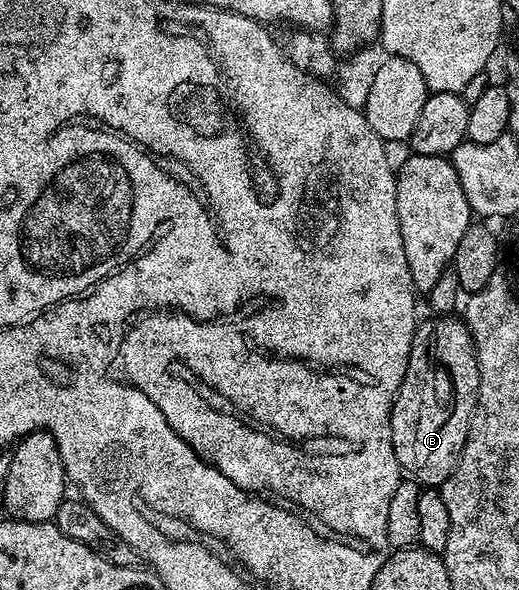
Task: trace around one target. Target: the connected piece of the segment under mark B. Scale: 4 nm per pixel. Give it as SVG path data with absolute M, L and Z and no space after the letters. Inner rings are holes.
M436 315L433 321L421 320L410 347L410 359L406 363L406 375L402 379L396 399L392 402L392 442L394 455L401 470L421 487L439 487L456 470L460 452L468 438L468 425L476 409L476 396L480 386L480 368L476 358L476 344L468 324L456 315ZM448 369L448 381L452 384L452 406L444 406L444 389L432 372Z

